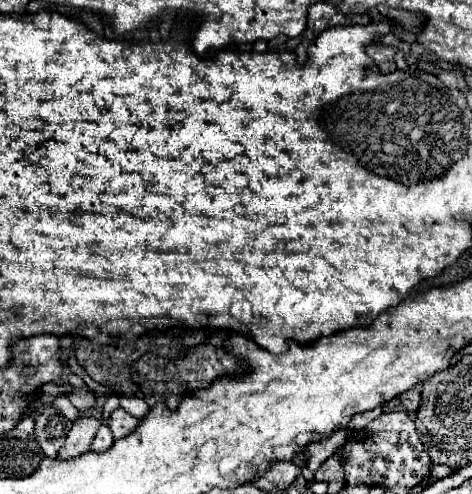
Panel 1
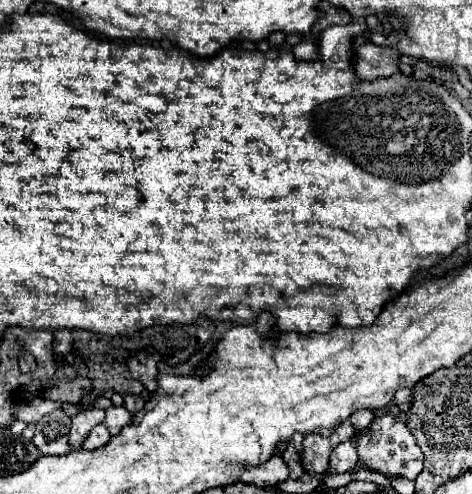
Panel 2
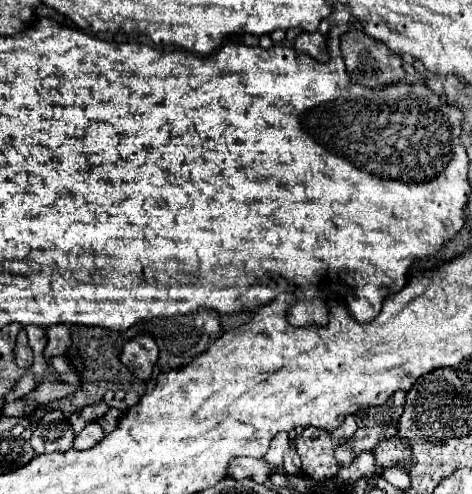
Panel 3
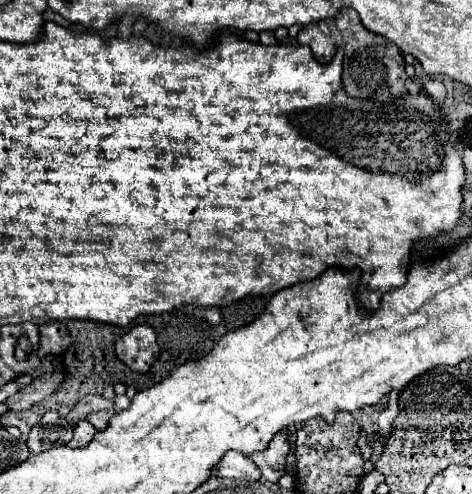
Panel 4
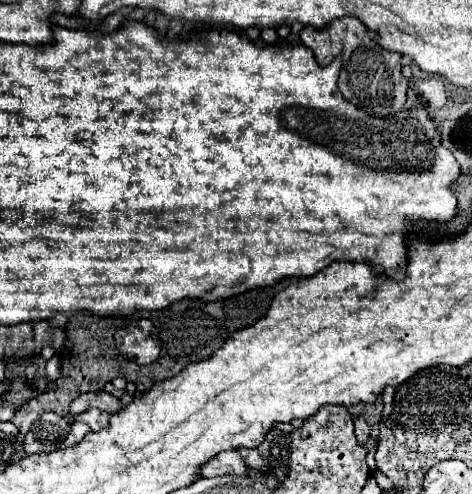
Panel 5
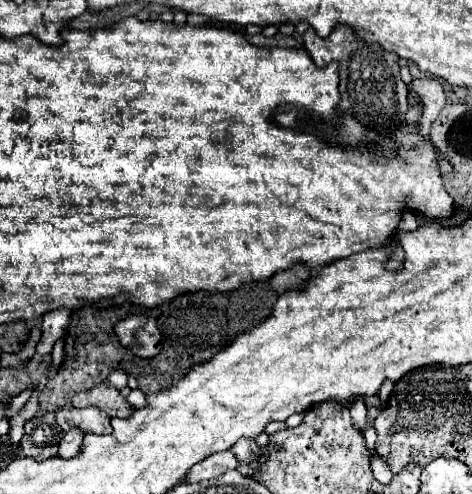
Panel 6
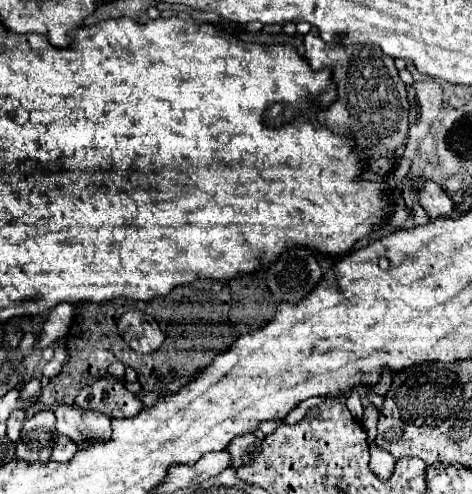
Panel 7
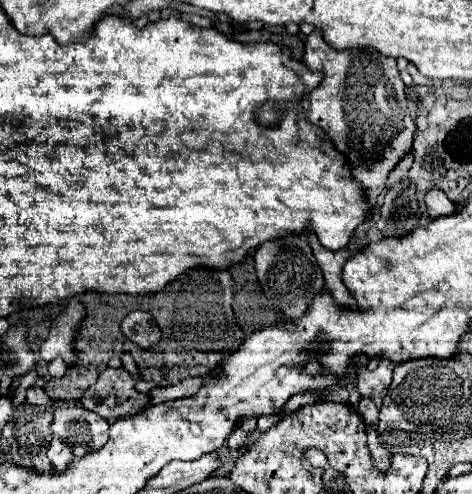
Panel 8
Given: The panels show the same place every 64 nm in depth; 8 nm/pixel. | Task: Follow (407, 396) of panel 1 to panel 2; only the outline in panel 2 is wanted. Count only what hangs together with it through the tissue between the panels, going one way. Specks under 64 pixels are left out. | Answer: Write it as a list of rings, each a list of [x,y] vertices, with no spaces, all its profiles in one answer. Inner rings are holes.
[[[398,390],[398,392],[394,394],[394,402],[396,402],[396,406],[398,406],[400,412],[406,412],[406,410],[408,410],[410,398],[412,398],[412,390]]]

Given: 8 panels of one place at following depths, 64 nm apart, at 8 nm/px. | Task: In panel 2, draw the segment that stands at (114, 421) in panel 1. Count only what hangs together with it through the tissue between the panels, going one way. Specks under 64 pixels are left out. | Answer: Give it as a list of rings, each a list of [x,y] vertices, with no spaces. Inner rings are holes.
[[[118,406],[118,408],[110,408],[110,434],[114,436],[116,432],[122,430],[124,424],[128,424],[132,418],[132,414],[124,408],[124,406]]]

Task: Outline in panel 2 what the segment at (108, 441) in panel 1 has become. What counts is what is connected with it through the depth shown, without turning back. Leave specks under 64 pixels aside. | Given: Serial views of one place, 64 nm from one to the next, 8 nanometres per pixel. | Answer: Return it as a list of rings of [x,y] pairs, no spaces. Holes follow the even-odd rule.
[[[98,424],[90,430],[90,434],[86,436],[88,440],[82,442],[82,450],[96,450],[100,446],[104,446],[108,440],[110,440],[110,432],[106,430],[104,424]]]

